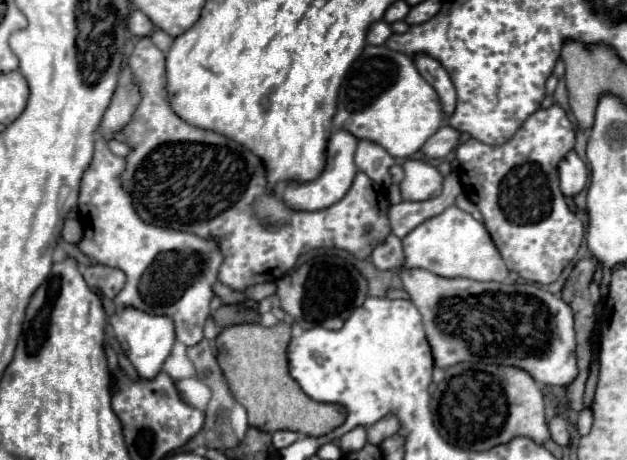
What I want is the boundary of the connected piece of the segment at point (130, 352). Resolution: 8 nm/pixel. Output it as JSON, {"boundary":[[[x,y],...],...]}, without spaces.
{"boundary":[[[125,307],[125,309],[119,309],[109,319],[109,323],[111,323],[113,333],[119,339],[125,355],[129,357],[129,361],[137,369],[139,377],[153,379],[161,371],[163,361],[169,357],[169,353],[173,349],[173,343],[175,343],[173,319],[169,315],[151,315],[151,313],[145,313],[137,307]]]}

